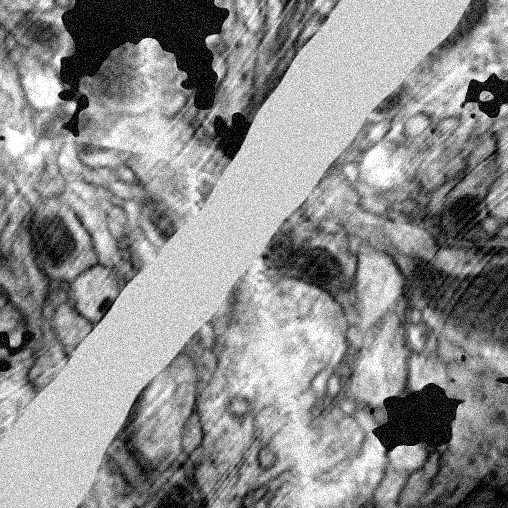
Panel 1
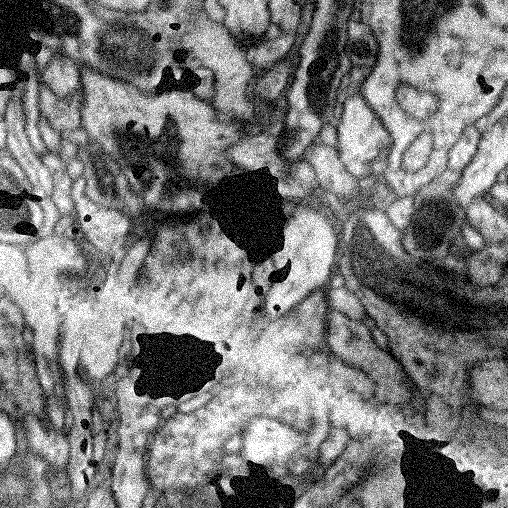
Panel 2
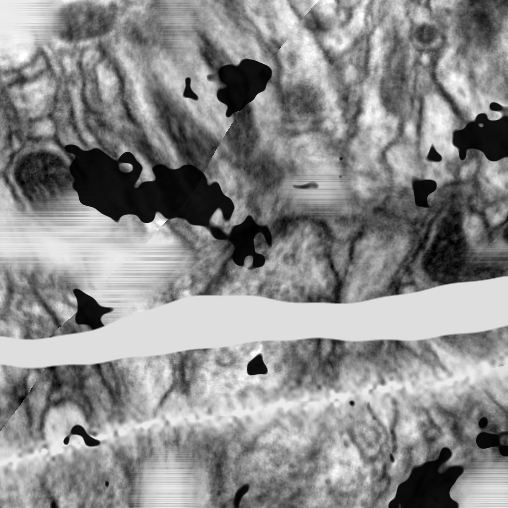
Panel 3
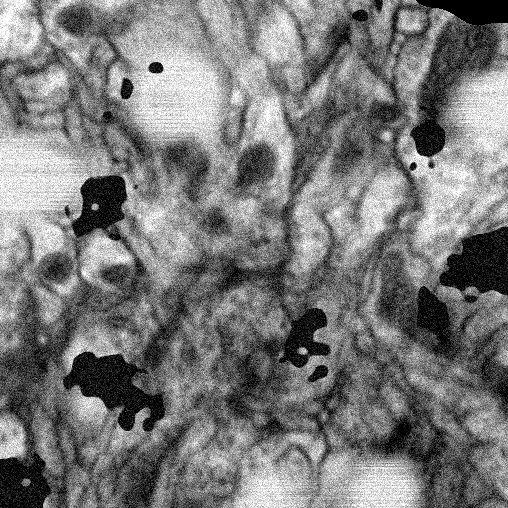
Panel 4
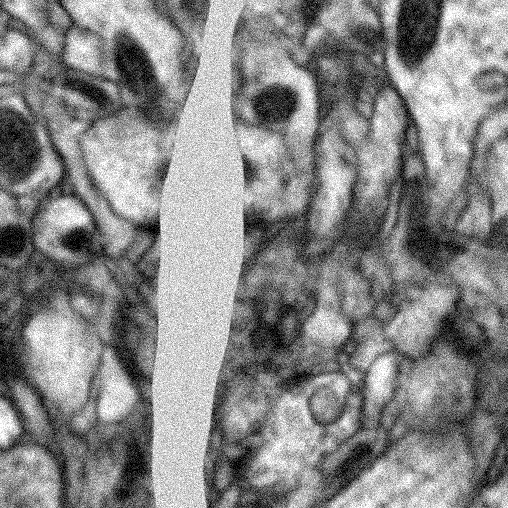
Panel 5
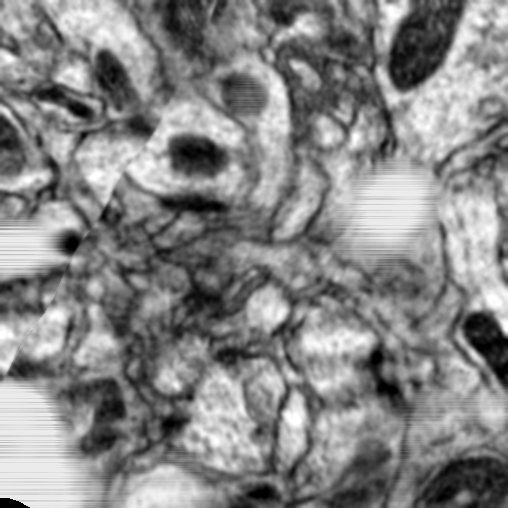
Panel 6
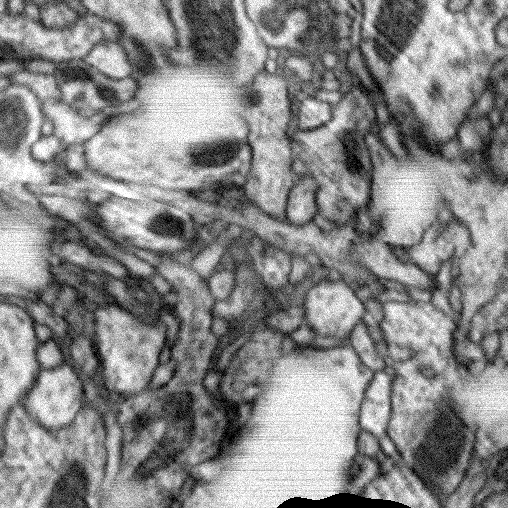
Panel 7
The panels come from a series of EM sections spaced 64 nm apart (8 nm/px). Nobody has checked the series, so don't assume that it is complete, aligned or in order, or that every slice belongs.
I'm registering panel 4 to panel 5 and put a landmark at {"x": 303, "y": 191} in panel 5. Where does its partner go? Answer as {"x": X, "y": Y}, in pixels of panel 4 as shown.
{"x": 274, "y": 255}

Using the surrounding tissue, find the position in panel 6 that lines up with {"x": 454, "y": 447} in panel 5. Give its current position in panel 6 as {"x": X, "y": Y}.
{"x": 370, "y": 507}

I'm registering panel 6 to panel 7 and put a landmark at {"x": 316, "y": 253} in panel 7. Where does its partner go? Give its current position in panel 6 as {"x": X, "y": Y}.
{"x": 261, "y": 267}

